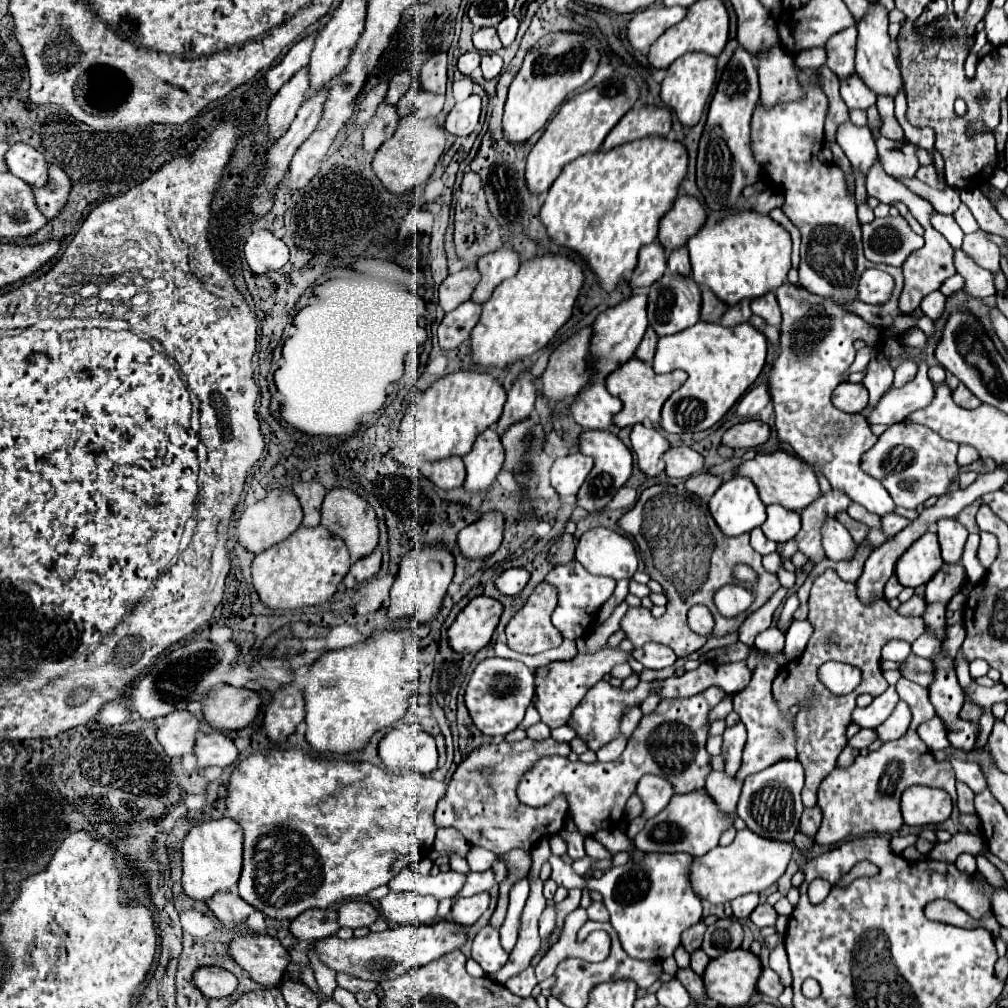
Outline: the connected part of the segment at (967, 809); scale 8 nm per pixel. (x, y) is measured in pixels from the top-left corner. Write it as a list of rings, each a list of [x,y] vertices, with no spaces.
[[[960,781],[956,783],[956,789],[958,789],[958,809],[960,809],[960,813],[974,815],[976,807],[974,807],[974,793],[972,793],[972,789],[968,789],[968,785],[964,785]]]

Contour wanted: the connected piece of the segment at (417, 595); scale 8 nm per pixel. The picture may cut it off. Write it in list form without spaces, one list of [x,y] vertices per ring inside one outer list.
[[[418,547],[412,549],[400,563],[396,581],[390,589],[390,603],[386,607],[388,619],[404,619],[418,615],[418,623],[430,623],[440,613],[446,589],[454,577],[454,557],[444,547]]]

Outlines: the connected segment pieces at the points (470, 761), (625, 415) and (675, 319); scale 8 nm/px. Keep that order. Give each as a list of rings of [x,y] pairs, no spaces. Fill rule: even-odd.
[[[526,737],[516,743],[502,741],[498,745],[488,743],[474,749],[458,765],[444,799],[438,803],[434,813],[436,827],[454,827],[464,835],[468,845],[488,849],[496,855],[504,855],[512,849],[532,851],[540,839],[552,837],[564,829],[569,805],[566,797],[559,795],[546,807],[528,807],[516,797],[516,785],[520,783],[520,777],[524,777],[526,769],[530,769],[540,757],[568,757],[568,753],[570,745],[552,737],[542,741]]]
[[[632,357],[628,363],[620,365],[616,371],[612,371],[608,377],[606,377],[606,389],[618,397],[622,401],[622,411],[614,417],[614,423],[622,429],[622,427],[628,427],[628,425],[636,425],[636,423],[642,423],[646,419],[650,419],[652,423],[658,423],[660,421],[660,409],[664,405],[664,401],[676,391],[682,387],[682,383],[686,381],[686,373],[676,369],[676,371],[670,371],[670,373],[656,373],[652,369],[650,363],[646,361],[636,361],[636,357]]]
[[[664,273],[664,277],[658,279],[654,285],[650,285],[650,289],[648,289],[648,321],[654,327],[654,331],[658,333],[658,337],[678,333],[678,331],[698,323],[700,305],[702,305],[702,295],[700,295],[698,283],[692,281],[692,277]]]

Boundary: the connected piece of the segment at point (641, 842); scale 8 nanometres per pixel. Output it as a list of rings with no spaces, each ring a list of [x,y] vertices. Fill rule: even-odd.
[[[700,789],[684,795],[674,795],[672,801],[666,805],[666,809],[662,809],[656,817],[646,821],[646,827],[634,837],[634,845],[640,851],[648,851],[648,853],[682,851],[692,857],[698,857],[708,853],[712,847],[716,847],[720,833],[730,825],[732,825],[732,817],[728,815],[724,817],[716,809],[714,801],[704,793],[704,789]]]

